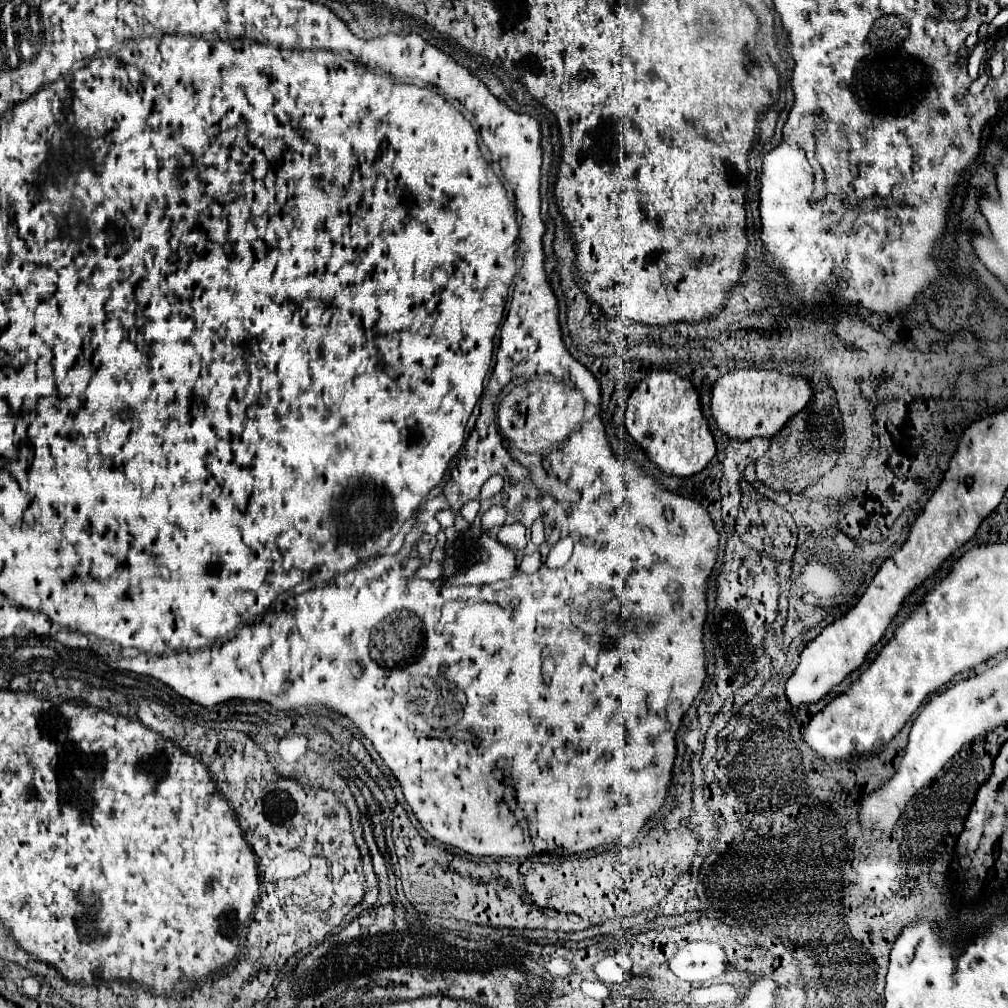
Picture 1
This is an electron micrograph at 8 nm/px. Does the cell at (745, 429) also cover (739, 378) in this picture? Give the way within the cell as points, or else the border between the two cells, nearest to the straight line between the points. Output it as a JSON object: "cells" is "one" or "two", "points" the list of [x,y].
{"cells":"one","points":[[744,404]]}

